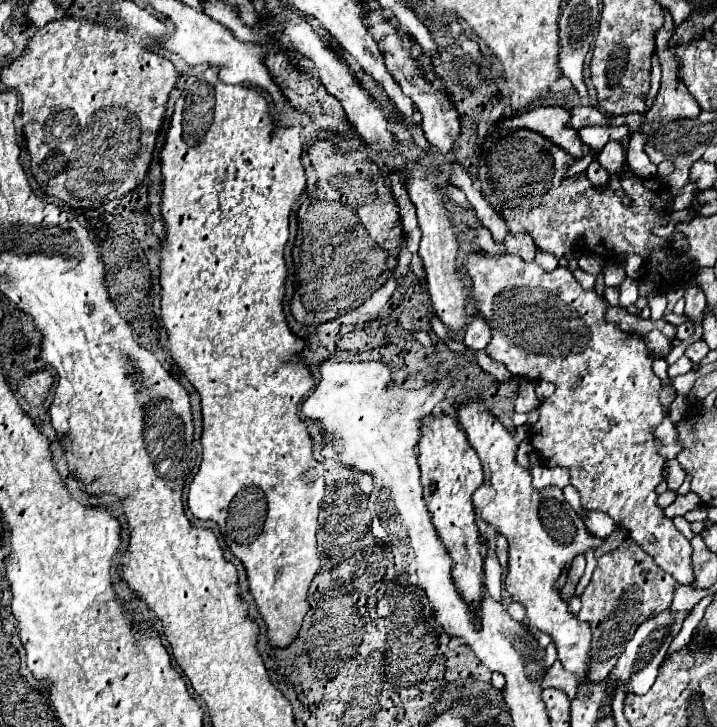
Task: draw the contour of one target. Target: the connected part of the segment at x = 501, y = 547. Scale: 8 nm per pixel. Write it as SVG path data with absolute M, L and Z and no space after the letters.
M498 534L496 538L496 556L500 560L500 566L506 568L506 560L508 560L508 542Z

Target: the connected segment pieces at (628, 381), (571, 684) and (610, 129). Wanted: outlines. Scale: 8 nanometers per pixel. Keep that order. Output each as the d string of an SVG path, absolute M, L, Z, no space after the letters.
M478 250L466 256L460 272L472 280L474 308L492 330L492 340L486 346L490 358L506 364L514 376L524 376L524 362L530 362L526 364L526 376L542 378L556 386L554 396L540 402L540 416L530 428L532 448L540 454L542 462L546 466L568 466L584 508L608 514L616 526L626 530L662 570L676 578L678 584L690 584L692 546L672 520L664 516L656 502L656 486L664 480L666 462L660 456L662 442L654 436L654 428L664 418L662 404L658 400L662 382L652 372L652 354L646 348L644 338L622 332L618 324L606 322L604 310L608 302L604 296L598 296L594 290L584 290L566 266L546 272L536 262L528 264L520 256L496 256Z
M554 662L554 664L550 666L550 670L546 672L546 676L544 676L544 680L542 680L542 688L548 688L548 686L564 690L570 698L572 698L572 694L576 694L576 678L572 678L572 674L568 674L568 672L560 666L560 662Z
M588 126L588 128L578 130L578 136L594 152L600 152L606 142L626 138L628 136L628 128L626 126Z

